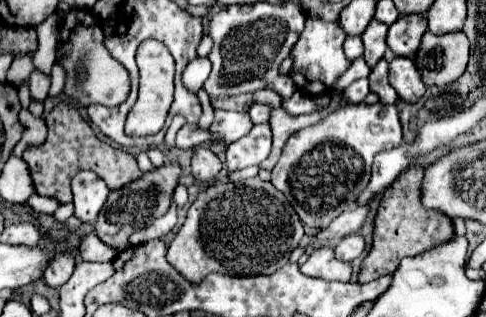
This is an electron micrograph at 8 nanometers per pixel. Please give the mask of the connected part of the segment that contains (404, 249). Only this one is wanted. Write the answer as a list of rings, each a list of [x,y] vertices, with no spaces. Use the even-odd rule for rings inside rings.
[[[411,167],[409,171],[401,173],[397,177],[397,181],[385,191],[385,195],[379,203],[377,217],[375,217],[373,247],[361,265],[361,273],[359,273],[361,283],[369,283],[377,277],[389,275],[397,269],[397,265],[403,257],[419,255],[419,253],[431,249],[433,245],[451,239],[451,235],[453,235],[451,219],[441,211],[433,211],[433,209],[423,207],[421,183],[423,183],[423,169]]]

